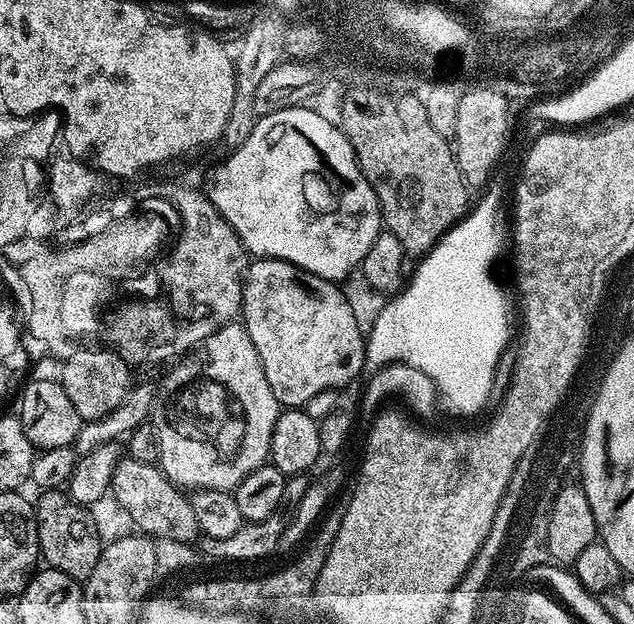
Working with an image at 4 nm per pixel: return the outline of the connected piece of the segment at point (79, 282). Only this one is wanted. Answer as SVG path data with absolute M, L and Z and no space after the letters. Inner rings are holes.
M63 274L59 287L62 292L58 318L65 325L65 331L69 332L67 338L76 340L85 332L86 335L91 336L93 341L97 342L101 337L111 336L119 352L125 352L125 356L133 366L154 362L157 359L164 360L176 355L179 350L186 350L194 345L197 347L221 328L218 324L212 324L212 328L208 328L208 324L204 324L204 316L200 316L200 320L196 321L194 325L178 328L178 335L175 336L168 316L159 308L164 302L163 299L144 300L141 296L132 296L120 300L127 311L114 319L112 322L114 330L112 330L110 329L111 325L102 320L102 313L111 308L118 298L125 295L124 290L118 290L112 282L94 278L92 275L88 275L88 278L78 278L78 274ZM140 327L144 328L144 336L139 336L137 330L134 329Z

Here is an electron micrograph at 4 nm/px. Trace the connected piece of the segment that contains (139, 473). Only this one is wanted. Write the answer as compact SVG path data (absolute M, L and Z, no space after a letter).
M131 458L121 459L114 472L110 489L111 499L114 498L120 503L121 510L140 527L137 529L143 535L160 542L173 540L176 544L184 544L192 539L195 541L201 535L191 499L180 500L180 495L181 489L173 484L156 464L147 464Z

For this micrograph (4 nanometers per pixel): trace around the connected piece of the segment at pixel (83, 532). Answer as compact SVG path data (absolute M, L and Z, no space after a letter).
M44 490L39 493L40 497L35 497L34 507L36 509L36 525L38 526L38 542L40 543L40 555L43 563L49 568L58 570L70 578L85 581L94 566L98 564L102 549L100 542L100 528L96 525L96 520L91 516L89 509L85 505L72 499L64 490Z

